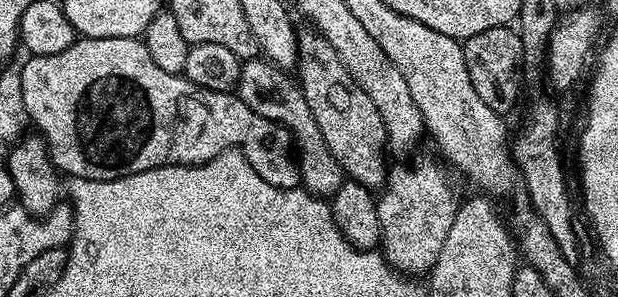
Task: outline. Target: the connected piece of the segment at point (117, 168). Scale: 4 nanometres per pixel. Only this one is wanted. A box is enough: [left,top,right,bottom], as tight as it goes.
[20,37,301,189]

